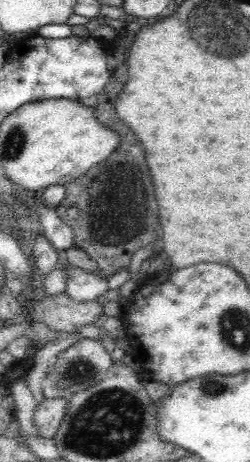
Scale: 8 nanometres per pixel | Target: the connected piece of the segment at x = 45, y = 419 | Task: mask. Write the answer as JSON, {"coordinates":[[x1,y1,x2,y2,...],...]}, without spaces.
{"coordinates":[[67,398,43,399,35,405,31,422,37,431,37,435,42,438,53,438,59,422,65,414]]}

